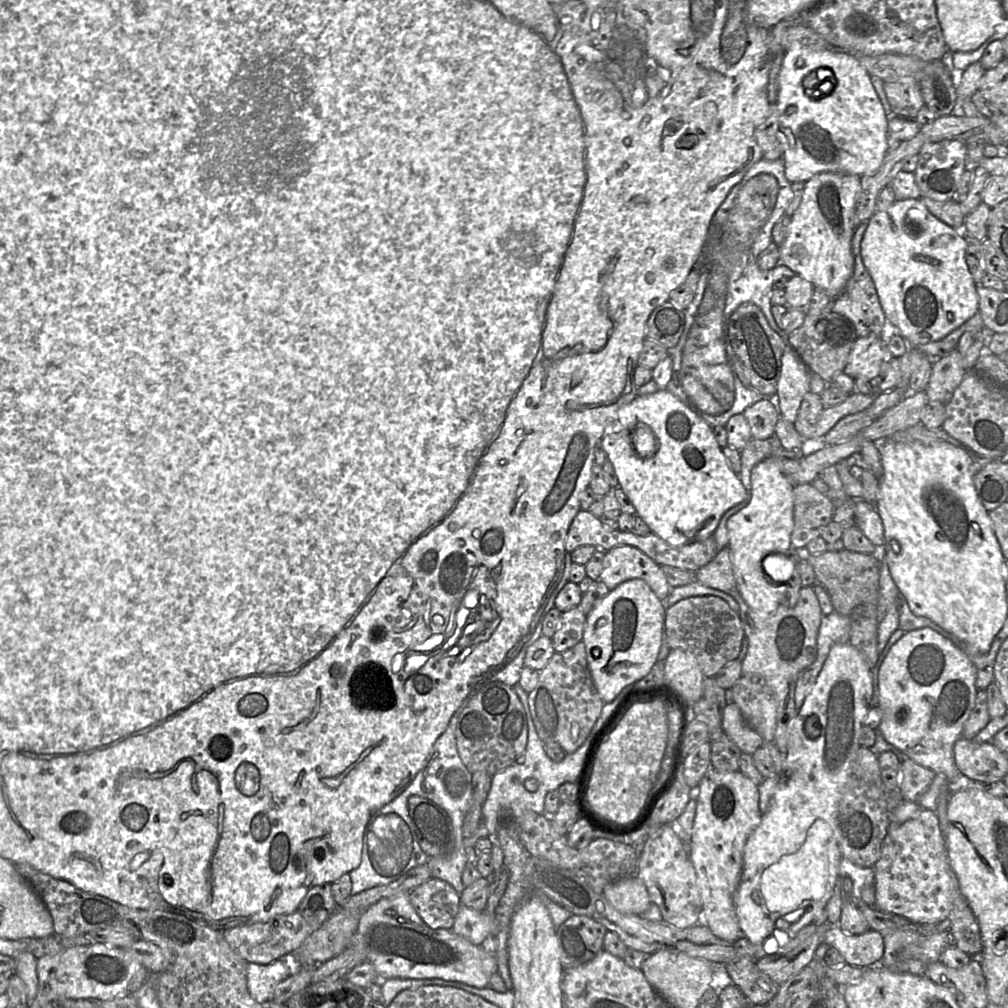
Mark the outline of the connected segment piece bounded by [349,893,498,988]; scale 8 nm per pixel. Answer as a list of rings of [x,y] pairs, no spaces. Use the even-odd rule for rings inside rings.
[[[403,893],[381,899],[363,911],[349,947],[361,950],[365,954],[365,961],[373,964],[381,979],[442,979],[476,988],[488,988],[491,976],[498,972],[495,954],[484,947],[472,944],[452,930],[428,927],[413,908],[409,894]]]

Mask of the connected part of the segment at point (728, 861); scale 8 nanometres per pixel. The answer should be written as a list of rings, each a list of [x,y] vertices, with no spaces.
[[[710,768],[695,791],[695,799],[696,813],[688,852],[696,871],[701,895],[702,924],[708,926],[719,939],[735,942],[743,937],[743,933],[739,926],[733,896],[741,880],[746,841],[760,824],[763,815],[759,809],[758,785],[740,771],[720,772]]]

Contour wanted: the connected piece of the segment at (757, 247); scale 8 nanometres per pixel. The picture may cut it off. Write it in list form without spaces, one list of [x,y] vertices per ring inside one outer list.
[[[782,158],[776,161],[761,159],[731,189],[712,219],[713,225],[720,228],[720,239],[717,240],[711,267],[725,267],[722,275],[726,275],[728,285],[724,308],[725,331],[731,314],[741,304],[751,302],[762,310],[773,330],[788,338],[780,327],[777,328],[771,310],[771,295],[776,281],[791,278],[796,273],[787,266],[779,264],[770,270],[762,270],[757,260],[773,242],[773,227],[786,214],[792,199],[791,185],[785,176],[785,163]]]

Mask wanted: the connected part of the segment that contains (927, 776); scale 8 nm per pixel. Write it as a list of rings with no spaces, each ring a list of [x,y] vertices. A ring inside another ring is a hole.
[[[906,757],[900,763],[900,797],[904,801],[917,802],[934,779],[935,772]]]

